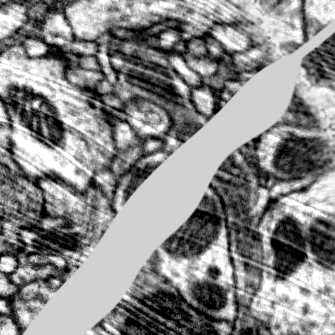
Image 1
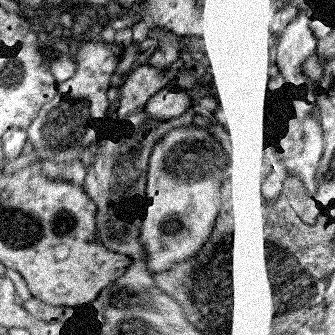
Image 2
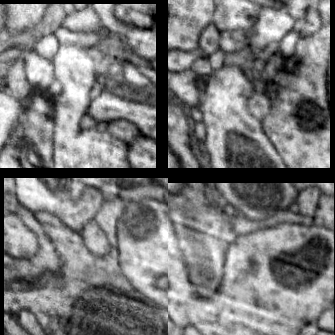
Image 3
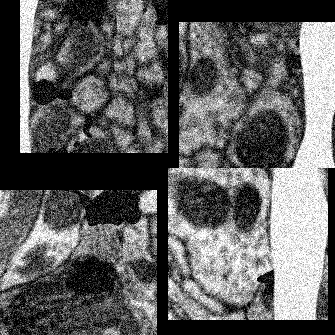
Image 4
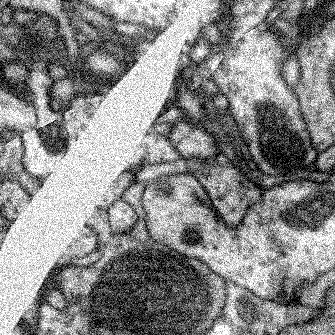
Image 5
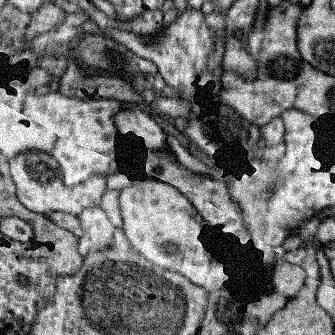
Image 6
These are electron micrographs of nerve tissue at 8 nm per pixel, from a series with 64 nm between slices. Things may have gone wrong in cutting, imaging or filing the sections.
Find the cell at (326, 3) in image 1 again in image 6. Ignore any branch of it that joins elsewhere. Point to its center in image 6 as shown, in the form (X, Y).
(326, 42)

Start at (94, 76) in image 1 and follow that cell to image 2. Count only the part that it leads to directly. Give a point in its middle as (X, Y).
(313, 69)

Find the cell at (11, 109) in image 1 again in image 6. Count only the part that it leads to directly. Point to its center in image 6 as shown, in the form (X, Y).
(40, 187)

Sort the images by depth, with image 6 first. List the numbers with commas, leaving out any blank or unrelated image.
6, 5, 3, 2, 4, 1

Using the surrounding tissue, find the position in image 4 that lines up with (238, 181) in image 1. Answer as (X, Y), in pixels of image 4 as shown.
(42, 136)

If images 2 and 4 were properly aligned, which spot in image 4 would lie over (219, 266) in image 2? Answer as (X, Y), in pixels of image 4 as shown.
(52, 283)

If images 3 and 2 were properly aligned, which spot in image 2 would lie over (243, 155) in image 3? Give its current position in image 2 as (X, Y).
(74, 111)

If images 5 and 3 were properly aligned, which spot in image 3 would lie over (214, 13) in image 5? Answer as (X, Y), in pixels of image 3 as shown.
(240, 17)

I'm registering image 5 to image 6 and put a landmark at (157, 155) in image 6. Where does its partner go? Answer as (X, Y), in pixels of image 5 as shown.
(216, 170)

